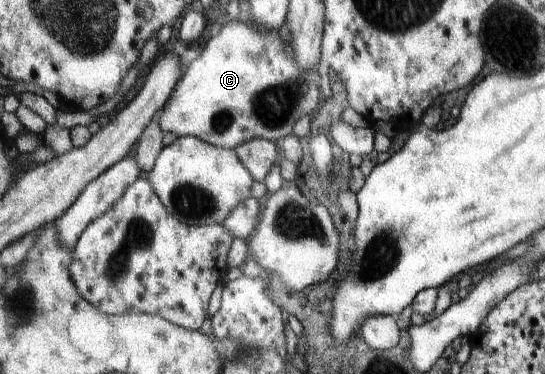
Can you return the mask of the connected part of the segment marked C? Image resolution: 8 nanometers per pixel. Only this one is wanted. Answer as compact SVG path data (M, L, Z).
M244 16L221 27L220 33L212 37L200 57L184 69L176 83L172 96L160 111L160 131L174 133L180 137L196 137L208 145L234 149L250 139L266 139L275 143L280 138L293 135L293 127L302 115L311 117L325 101L320 93L318 73L315 69L304 71L296 65L292 47L280 39L274 31L258 29Z

